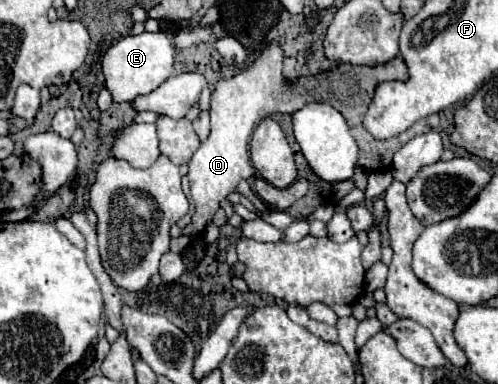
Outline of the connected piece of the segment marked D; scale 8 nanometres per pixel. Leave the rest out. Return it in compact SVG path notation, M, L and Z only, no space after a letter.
M273 42L269 48L263 50L263 54L245 70L237 72L229 80L219 80L217 88L211 94L211 134L209 138L199 146L199 150L193 154L189 162L189 184L191 184L191 198L195 202L195 214L191 222L181 230L183 236L189 236L191 240L197 238L213 220L217 208L221 202L227 200L231 192L235 192L237 184L243 178L251 178L255 174L255 168L249 158L249 140L251 134L257 126L259 120L271 116L271 114L293 114L301 110L305 104L311 102L325 102L339 110L349 124L351 134L359 142L361 156L359 156L359 166L365 170L385 170L391 168L391 158L393 154L407 144L413 136L425 134L429 130L435 130L439 126L439 116L431 114L427 118L417 120L411 128L401 132L399 136L387 138L387 140L377 140L373 138L365 126L363 126L363 116L367 112L367 106L373 100L373 92L377 84L387 82L387 80L407 80L407 66L401 56L395 60L387 62L387 66L347 66L343 64L343 74L339 70L325 72L325 76L305 76L293 82L287 82L281 74L281 62L283 62L283 52L277 42Z

